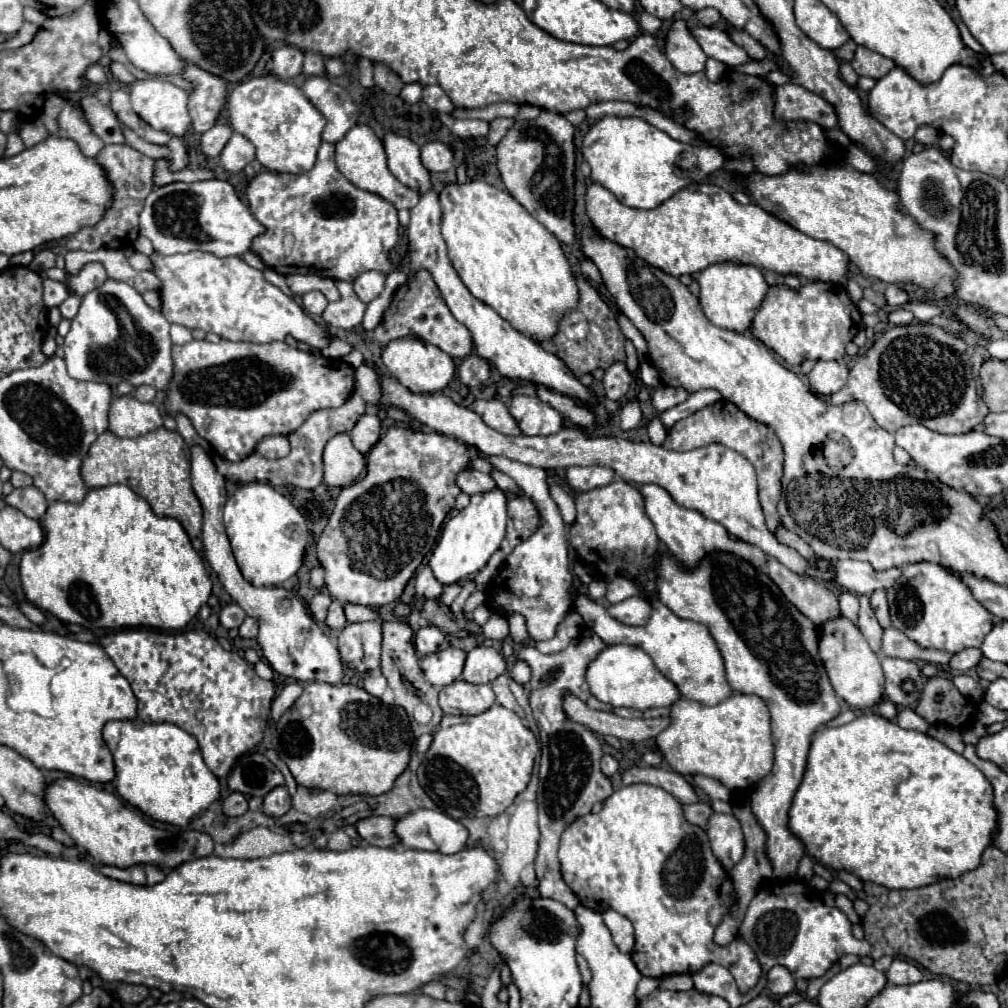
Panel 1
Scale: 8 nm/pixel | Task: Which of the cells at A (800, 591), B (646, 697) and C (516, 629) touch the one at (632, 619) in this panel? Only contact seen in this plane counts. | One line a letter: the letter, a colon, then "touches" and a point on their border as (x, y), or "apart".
A: apart
B: apart
C: apart

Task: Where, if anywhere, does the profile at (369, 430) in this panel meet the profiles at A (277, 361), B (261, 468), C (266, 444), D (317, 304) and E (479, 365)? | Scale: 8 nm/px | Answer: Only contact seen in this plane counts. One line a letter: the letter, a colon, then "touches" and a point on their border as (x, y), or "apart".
A: apart
B: touches (355, 422)
C: apart
D: apart
E: apart

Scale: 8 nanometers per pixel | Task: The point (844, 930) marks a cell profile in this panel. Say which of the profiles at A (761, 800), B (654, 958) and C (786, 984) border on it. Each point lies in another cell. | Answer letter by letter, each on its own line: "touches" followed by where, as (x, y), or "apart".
A: touches (785, 880)
B: touches (753, 951)
C: touches (784, 966)

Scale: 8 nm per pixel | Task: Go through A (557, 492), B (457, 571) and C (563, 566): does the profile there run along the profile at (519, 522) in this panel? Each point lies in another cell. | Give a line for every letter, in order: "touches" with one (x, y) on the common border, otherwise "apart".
A: apart
B: touches (506, 520)
C: touches (537, 511)

